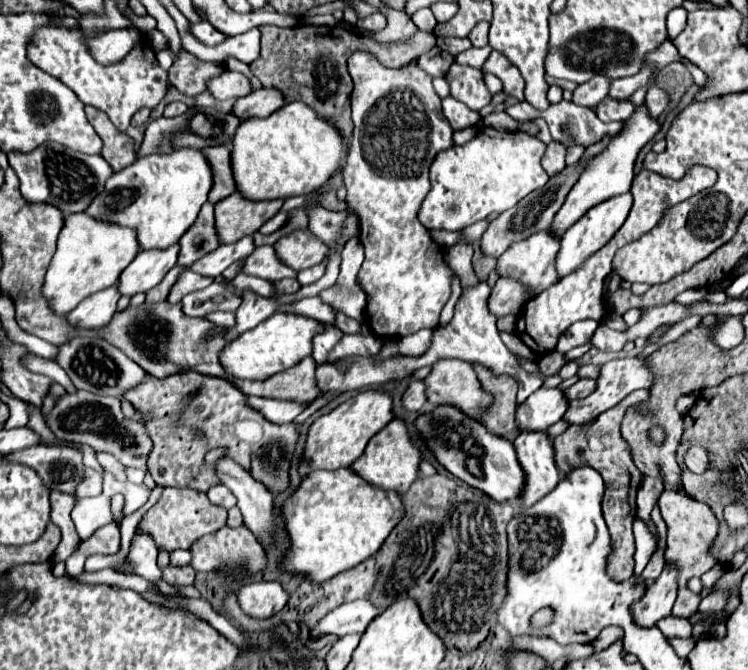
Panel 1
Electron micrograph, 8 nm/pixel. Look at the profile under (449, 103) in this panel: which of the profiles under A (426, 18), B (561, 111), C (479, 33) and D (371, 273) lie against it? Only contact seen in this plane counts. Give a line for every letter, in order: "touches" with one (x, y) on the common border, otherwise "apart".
A: apart
B: apart
C: apart
D: touches (445, 116)

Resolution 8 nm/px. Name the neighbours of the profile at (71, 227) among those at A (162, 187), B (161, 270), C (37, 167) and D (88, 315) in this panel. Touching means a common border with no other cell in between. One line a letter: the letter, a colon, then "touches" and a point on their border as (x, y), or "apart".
A: touches (116, 224)
B: touches (126, 266)
C: touches (73, 212)
D: touches (89, 296)

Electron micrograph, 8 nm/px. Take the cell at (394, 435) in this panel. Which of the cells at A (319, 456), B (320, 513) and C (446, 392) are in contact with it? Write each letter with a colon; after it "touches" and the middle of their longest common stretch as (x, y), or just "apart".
A: touches (369, 440)
B: touches (372, 485)
C: apart

